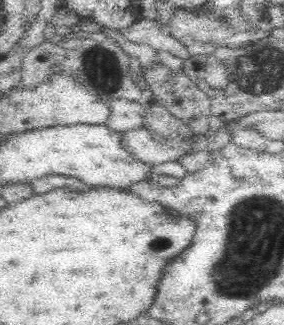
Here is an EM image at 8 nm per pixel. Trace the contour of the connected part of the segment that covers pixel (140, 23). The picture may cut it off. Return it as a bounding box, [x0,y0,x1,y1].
[120,18,193,61]

